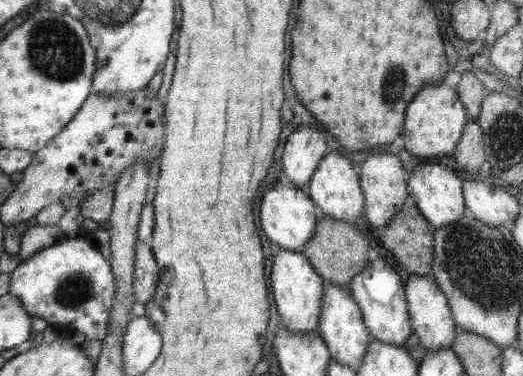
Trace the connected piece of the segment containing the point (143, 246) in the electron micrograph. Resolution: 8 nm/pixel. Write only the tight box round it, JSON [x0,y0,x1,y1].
[132,241,158,304]

